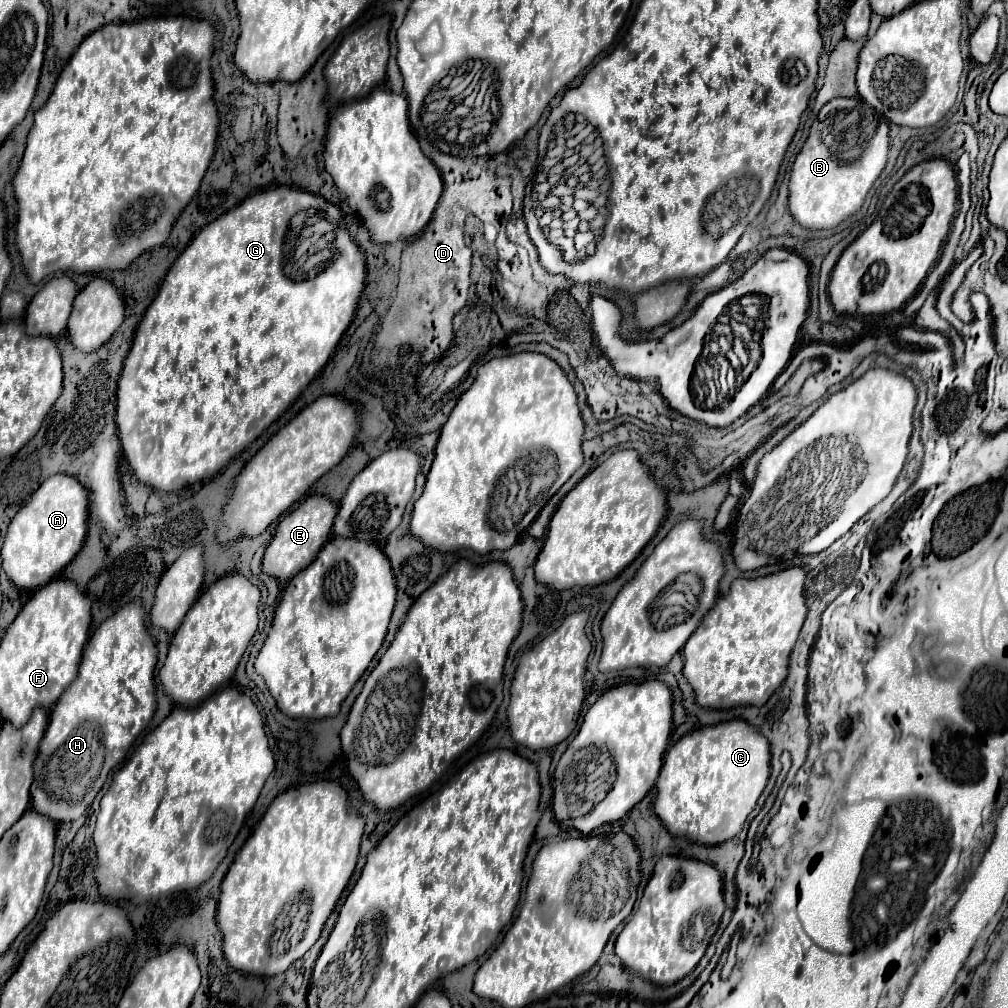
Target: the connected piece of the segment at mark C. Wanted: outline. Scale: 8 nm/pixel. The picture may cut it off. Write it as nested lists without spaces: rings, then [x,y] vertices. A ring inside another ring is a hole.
[[[731,719],[683,735],[665,755],[653,811],[671,835],[719,845],[733,839],[755,809],[771,775],[769,741],[747,721]]]

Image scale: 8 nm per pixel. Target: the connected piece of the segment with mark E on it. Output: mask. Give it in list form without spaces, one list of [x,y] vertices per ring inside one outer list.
[[[311,495],[303,503],[299,503],[297,509],[287,513],[283,517],[283,521],[279,523],[273,541],[265,549],[263,573],[271,575],[275,579],[281,579],[281,581],[289,581],[299,571],[303,571],[317,557],[321,547],[329,541],[329,535],[331,535],[337,511],[339,511],[339,505],[335,501],[331,501],[329,497],[325,497],[325,495]]]

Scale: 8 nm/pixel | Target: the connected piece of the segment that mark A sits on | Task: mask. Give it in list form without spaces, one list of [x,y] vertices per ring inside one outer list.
[[[51,475],[9,523],[1,557],[7,577],[21,589],[37,589],[57,577],[79,553],[87,535],[87,489],[71,475]]]

